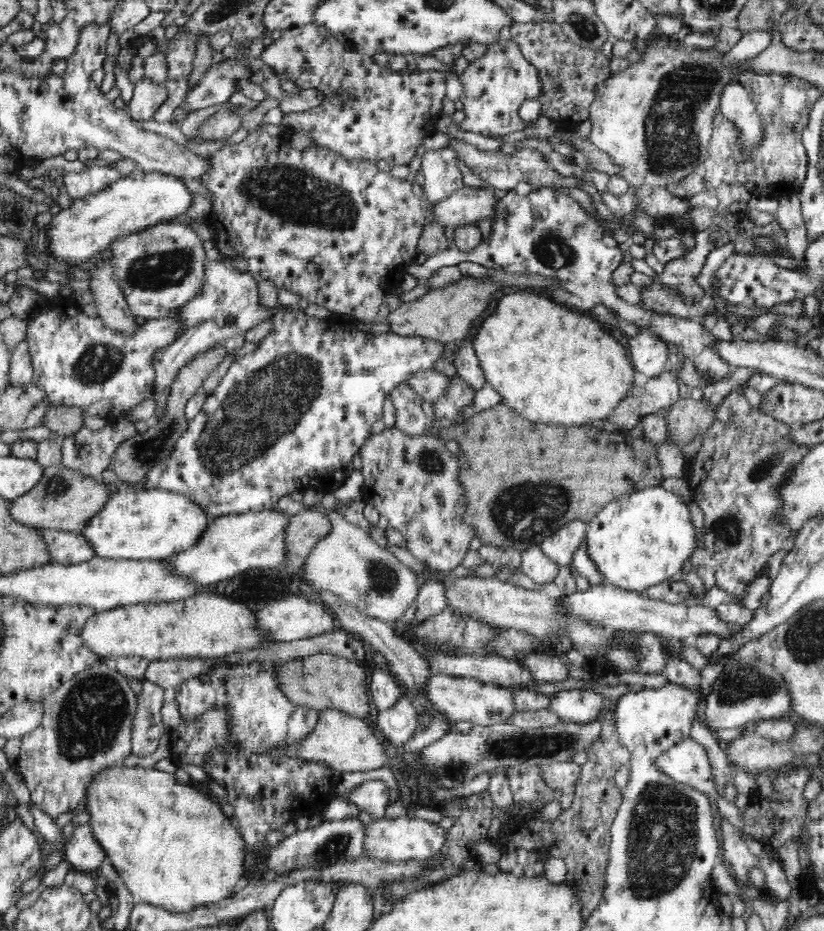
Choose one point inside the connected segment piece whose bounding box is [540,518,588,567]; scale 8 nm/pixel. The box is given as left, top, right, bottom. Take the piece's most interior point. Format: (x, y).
(560, 547)

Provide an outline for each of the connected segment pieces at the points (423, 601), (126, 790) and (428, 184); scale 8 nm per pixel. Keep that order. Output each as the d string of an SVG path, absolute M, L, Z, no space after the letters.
M428 580L419 587L416 598L416 618L411 624L420 624L427 618L444 612L444 609L447 607L444 590L446 590L446 584L438 580Z
M118 764L108 766L107 770L102 768L98 774L94 774L88 780L88 784L84 788L82 801L84 799L86 800L88 816L90 816L88 825L92 827L94 839L98 841L98 845L104 851L104 855L108 856L108 860L112 862L112 866L114 866L119 877L124 881L128 892L130 892L137 902L147 903L170 912L189 912L195 910L198 906L211 904L231 897L239 888L239 881L245 876L244 856L246 844L243 841L236 822L222 811L220 804L210 794L196 789L192 784L184 785L184 783L180 783L174 777L174 773L140 766L132 766L130 768L118 767Z
M451 147L425 152L420 167L425 178L423 192L429 202L442 201L465 186L462 182L462 172L458 168L458 153Z

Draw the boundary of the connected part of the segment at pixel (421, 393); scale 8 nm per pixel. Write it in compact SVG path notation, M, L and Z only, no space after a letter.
M420 368L420 370L414 370L411 376L403 382L400 382L400 384L408 385L416 396L432 405L436 403L441 398L441 394L447 390L448 377L435 368L428 368L426 370Z

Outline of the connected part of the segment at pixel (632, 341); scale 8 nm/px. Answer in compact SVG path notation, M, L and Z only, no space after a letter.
M642 329L637 335L630 337L626 352L639 380L646 380L666 370L669 348L667 343L650 329Z

